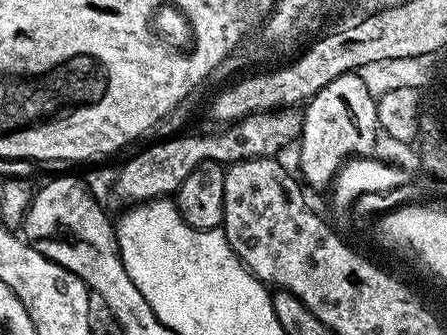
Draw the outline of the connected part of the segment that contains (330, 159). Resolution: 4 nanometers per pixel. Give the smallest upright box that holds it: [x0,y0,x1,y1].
[296,72,380,189]

